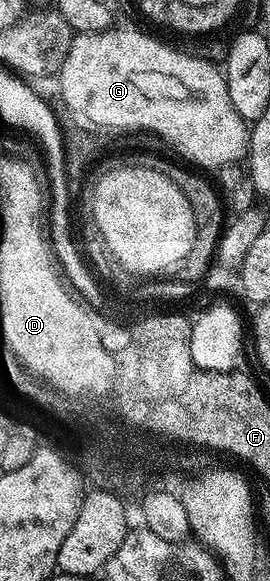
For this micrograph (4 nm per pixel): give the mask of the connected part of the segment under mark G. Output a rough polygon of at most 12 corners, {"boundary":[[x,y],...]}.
{"boundary":[[140,30],[77,33],[59,97],[193,167],[247,155],[217,63]]}

